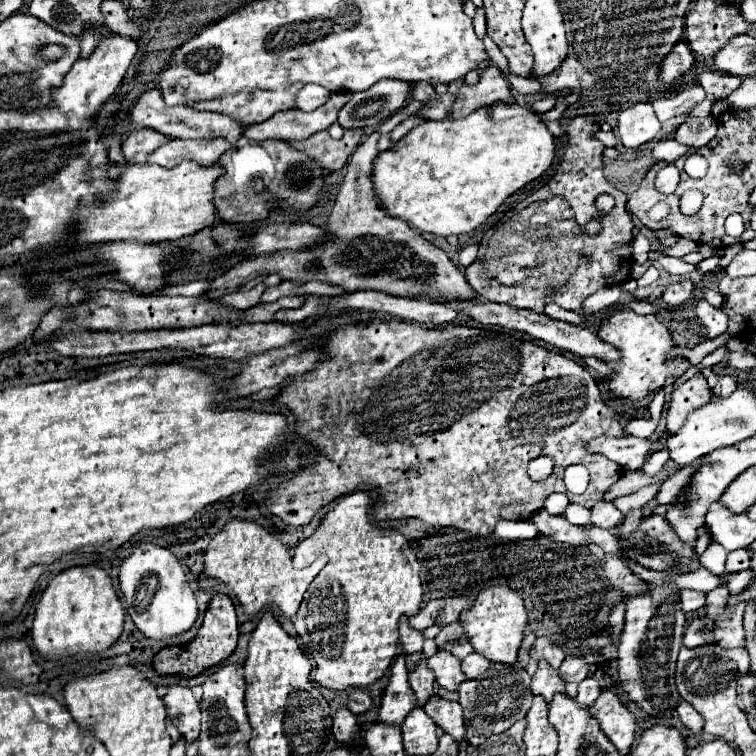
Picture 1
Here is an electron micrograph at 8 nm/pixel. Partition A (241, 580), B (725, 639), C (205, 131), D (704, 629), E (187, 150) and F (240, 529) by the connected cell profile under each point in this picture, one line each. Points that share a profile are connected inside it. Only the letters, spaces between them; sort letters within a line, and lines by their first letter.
A F
B
C
D
E

